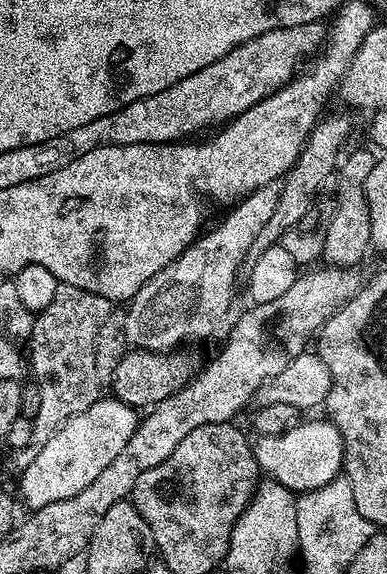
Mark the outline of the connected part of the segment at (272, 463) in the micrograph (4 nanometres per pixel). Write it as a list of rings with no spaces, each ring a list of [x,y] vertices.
[[[327,418],[298,422],[287,432],[256,437],[251,444],[258,467],[295,494],[313,491],[337,478],[344,467],[345,445],[339,430]]]

